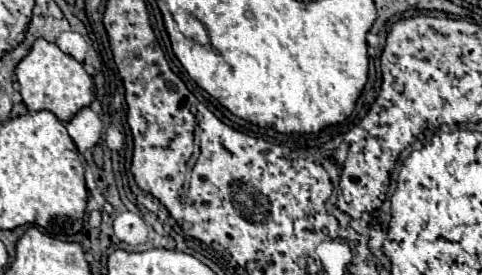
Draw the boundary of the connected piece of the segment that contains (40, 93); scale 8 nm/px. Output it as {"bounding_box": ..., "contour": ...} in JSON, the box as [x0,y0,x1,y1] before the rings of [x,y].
{"bounding_box":[16,38,94,122],"contour":[[[38,38],[30,50],[30,54],[16,66],[16,78],[20,84],[22,102],[28,110],[48,110],[56,114],[58,120],[68,122],[74,114],[94,102],[94,82],[92,76],[84,70],[84,66],[62,52],[56,44]]]}

